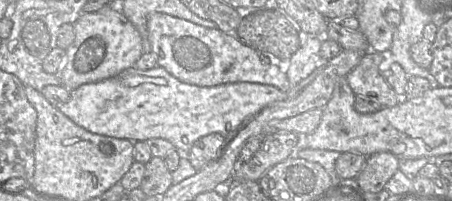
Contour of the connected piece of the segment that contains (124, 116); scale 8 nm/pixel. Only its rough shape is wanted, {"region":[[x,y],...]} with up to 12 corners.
{"region":[[134,66],[70,91],[89,132],[188,153],[286,98]]}

